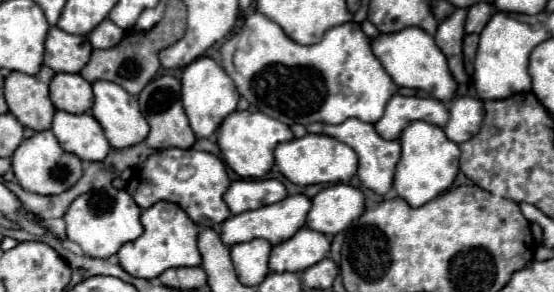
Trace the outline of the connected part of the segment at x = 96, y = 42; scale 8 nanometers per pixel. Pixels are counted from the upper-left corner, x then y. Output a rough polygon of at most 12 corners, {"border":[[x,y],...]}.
{"border":[[103,20],[87,38],[107,50],[123,40],[125,30]]}

